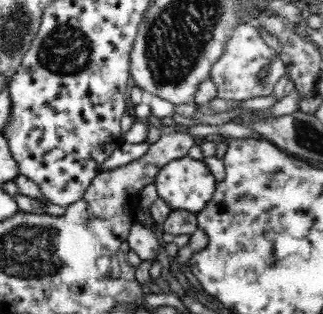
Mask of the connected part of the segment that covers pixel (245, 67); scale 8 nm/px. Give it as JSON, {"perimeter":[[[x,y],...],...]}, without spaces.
{"perimeter":[[[241,22],[233,29],[225,45],[225,51],[221,59],[213,65],[210,76],[215,80],[219,97],[242,102],[246,99],[268,96],[284,73],[283,62],[280,61],[276,50],[256,34],[253,26]]]}

